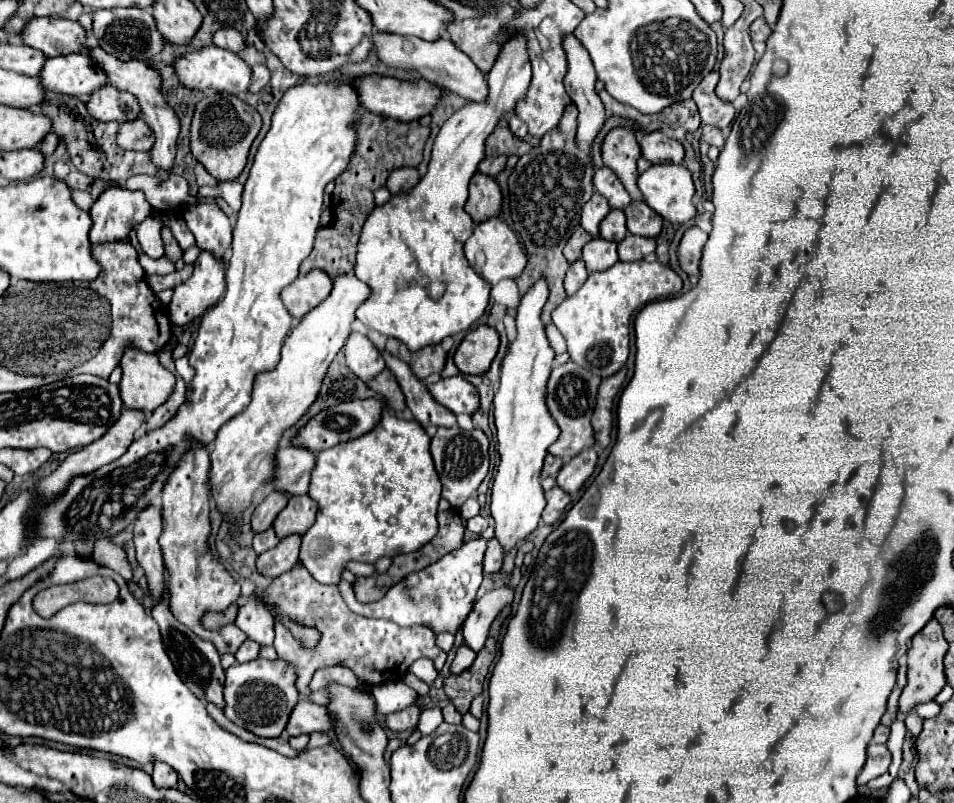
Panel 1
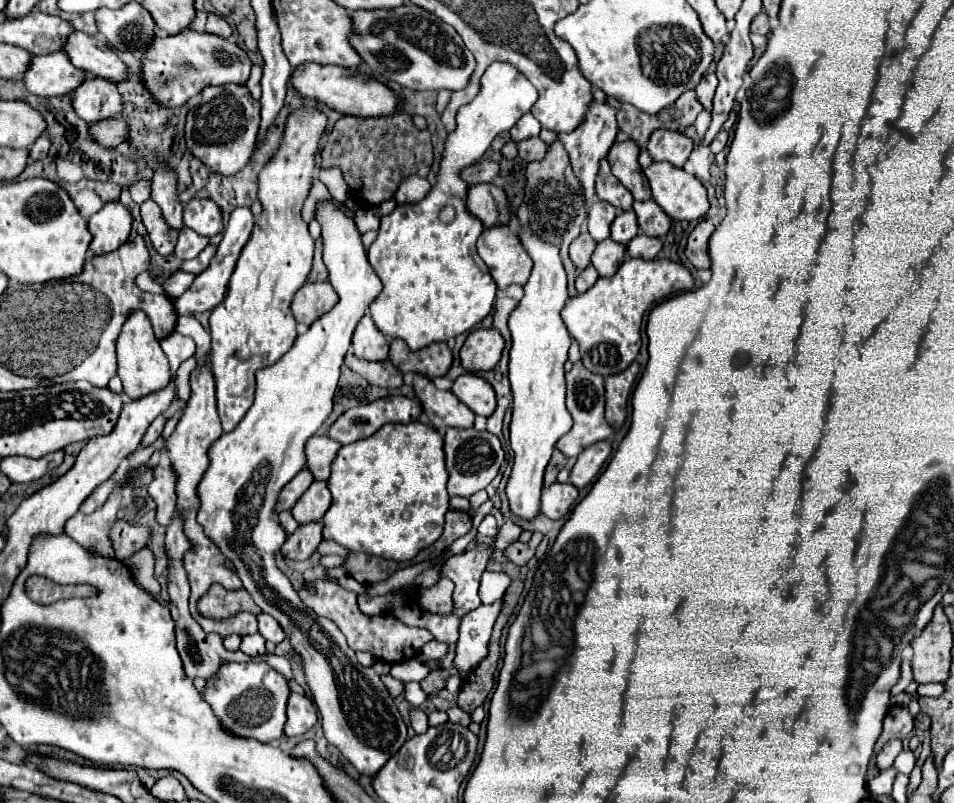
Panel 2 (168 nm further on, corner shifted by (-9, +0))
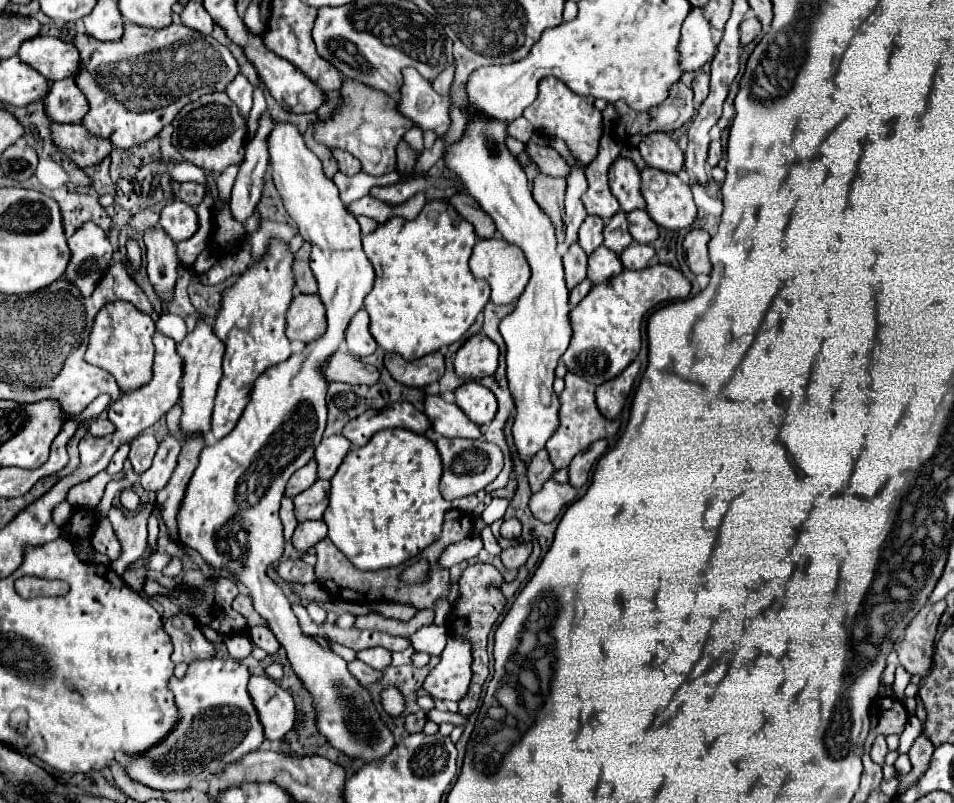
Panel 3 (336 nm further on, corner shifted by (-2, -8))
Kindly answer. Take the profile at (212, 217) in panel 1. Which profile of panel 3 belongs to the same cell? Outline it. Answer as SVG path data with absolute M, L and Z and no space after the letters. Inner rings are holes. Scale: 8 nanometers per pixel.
M172 201L162 209L160 227L166 227L168 235L178 243L190 239L198 231L198 215L192 205L184 201Z

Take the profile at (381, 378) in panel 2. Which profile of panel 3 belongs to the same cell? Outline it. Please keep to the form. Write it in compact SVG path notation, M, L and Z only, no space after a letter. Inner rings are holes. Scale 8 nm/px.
M338 351L334 357L330 357L326 379L352 385L374 385L380 379L380 373L374 365L368 365L350 353Z

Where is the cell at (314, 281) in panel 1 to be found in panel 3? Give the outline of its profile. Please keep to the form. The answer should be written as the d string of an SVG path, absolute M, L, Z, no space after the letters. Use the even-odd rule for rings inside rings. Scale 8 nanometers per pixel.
M298 295L288 307L288 339L300 339L310 343L326 331L326 309L318 295Z

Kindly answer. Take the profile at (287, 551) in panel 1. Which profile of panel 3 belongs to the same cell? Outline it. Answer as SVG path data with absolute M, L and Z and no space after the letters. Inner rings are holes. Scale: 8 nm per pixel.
M306 521L306 523L298 523L294 535L292 535L292 545L296 551L306 553L310 547L314 547L318 541L322 541L322 537L326 537L326 525L324 521Z

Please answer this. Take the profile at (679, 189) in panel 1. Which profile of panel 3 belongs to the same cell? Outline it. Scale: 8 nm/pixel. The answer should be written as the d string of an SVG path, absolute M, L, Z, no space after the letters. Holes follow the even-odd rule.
M644 167L640 193L646 199L646 211L656 225L678 231L694 223L696 203L690 187L682 183L678 175Z

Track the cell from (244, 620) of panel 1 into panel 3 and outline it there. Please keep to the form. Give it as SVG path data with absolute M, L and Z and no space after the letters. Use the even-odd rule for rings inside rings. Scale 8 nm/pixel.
M264 625L252 627L252 629L250 629L250 639L254 641L256 647L264 649L268 655L272 655L272 653L276 653L276 651L280 649L280 643L276 641L274 633L272 633L268 627L264 627Z

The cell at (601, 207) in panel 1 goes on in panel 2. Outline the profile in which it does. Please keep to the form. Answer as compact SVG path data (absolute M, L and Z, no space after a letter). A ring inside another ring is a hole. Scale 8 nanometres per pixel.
M595 201L589 209L589 235L599 243L609 237L609 225L613 223L617 209L605 201Z

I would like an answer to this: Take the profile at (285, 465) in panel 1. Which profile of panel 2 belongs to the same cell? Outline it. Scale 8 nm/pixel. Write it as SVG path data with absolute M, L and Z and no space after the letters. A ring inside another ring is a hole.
M311 437L307 443L307 467L311 469L315 479L329 479L331 463L337 457L337 451L341 449L341 443L337 443L331 437Z

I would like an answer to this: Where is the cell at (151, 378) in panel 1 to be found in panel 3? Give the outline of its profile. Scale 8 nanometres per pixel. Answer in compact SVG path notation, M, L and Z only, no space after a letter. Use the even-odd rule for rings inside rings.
M118 301L108 303L94 321L94 331L90 333L90 343L86 351L86 361L102 367L104 371L112 373L120 391L136 391L150 383L152 379L152 359L154 359L154 345L152 335L156 327L148 315L142 315L132 303Z

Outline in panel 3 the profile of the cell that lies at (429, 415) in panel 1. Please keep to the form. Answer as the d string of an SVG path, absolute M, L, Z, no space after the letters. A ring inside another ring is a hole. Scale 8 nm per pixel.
M426 395L424 399L424 413L432 423L434 433L442 437L468 437L480 439L478 425L472 423L460 407L454 403L444 401L440 395Z

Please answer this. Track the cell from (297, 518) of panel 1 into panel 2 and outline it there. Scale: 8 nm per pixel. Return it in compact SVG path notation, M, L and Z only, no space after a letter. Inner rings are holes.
M313 481L291 511L293 517L303 525L309 521L319 521L329 509L329 505L331 505L331 493L327 489L327 481Z

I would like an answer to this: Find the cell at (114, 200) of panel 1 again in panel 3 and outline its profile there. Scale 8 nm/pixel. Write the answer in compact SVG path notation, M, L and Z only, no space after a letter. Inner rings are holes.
M88 221L68 239L68 245L72 259L66 269L66 279L80 287L82 295L90 295L112 261L108 235L94 221Z

